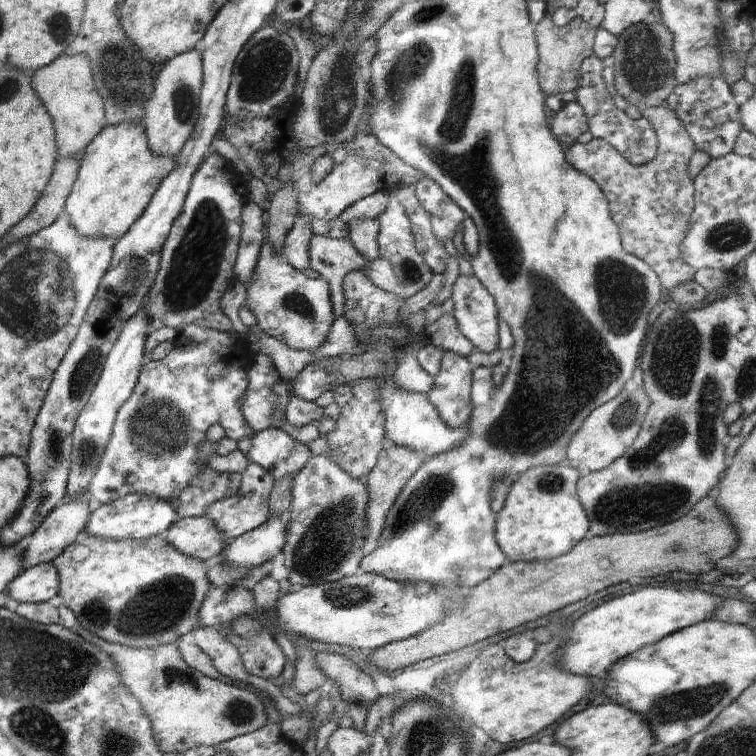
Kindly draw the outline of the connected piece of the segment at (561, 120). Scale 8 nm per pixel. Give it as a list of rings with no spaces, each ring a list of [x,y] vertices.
[[[572,101],[556,113],[551,132],[562,146],[568,147],[576,143],[578,136],[588,131],[588,127],[584,109],[576,101]]]

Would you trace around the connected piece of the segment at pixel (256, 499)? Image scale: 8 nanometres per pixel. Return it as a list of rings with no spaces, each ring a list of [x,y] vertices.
[[[250,463],[241,474],[241,485],[236,494],[231,494],[213,502],[205,514],[212,522],[215,522],[216,528],[220,531],[222,538],[230,542],[238,538],[241,534],[258,528],[270,518],[269,514],[269,496],[274,486],[274,478],[259,464]]]

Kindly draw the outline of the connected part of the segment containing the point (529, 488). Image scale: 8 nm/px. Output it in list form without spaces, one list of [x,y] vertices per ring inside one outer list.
[[[568,463],[560,465],[538,465],[518,474],[512,483],[503,507],[495,520],[497,545],[510,562],[550,560],[566,554],[585,538],[589,529],[589,520],[577,493],[577,480],[582,472],[570,467]]]

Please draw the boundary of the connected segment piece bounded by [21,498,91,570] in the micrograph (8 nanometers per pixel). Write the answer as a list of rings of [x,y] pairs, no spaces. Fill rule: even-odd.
[[[72,498],[66,499],[59,504],[58,508],[39,525],[35,533],[31,534],[29,545],[21,558],[22,570],[30,569],[42,563],[52,564],[55,558],[64,552],[67,546],[75,544],[79,538],[79,534],[87,528],[87,522],[90,518],[91,512],[88,507],[88,501]]]

